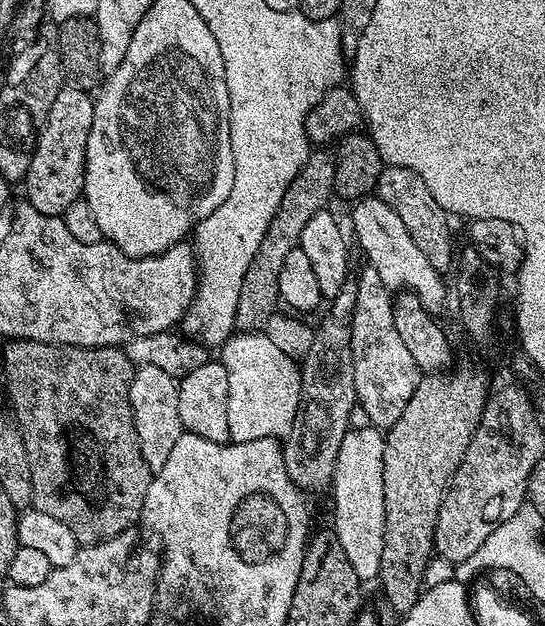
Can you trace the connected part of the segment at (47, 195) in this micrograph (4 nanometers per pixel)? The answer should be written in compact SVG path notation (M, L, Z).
M62 86L51 102L45 124L37 133L37 145L23 181L24 199L39 214L64 217L71 202L82 199L85 191L87 134L91 134L94 97L84 88Z

